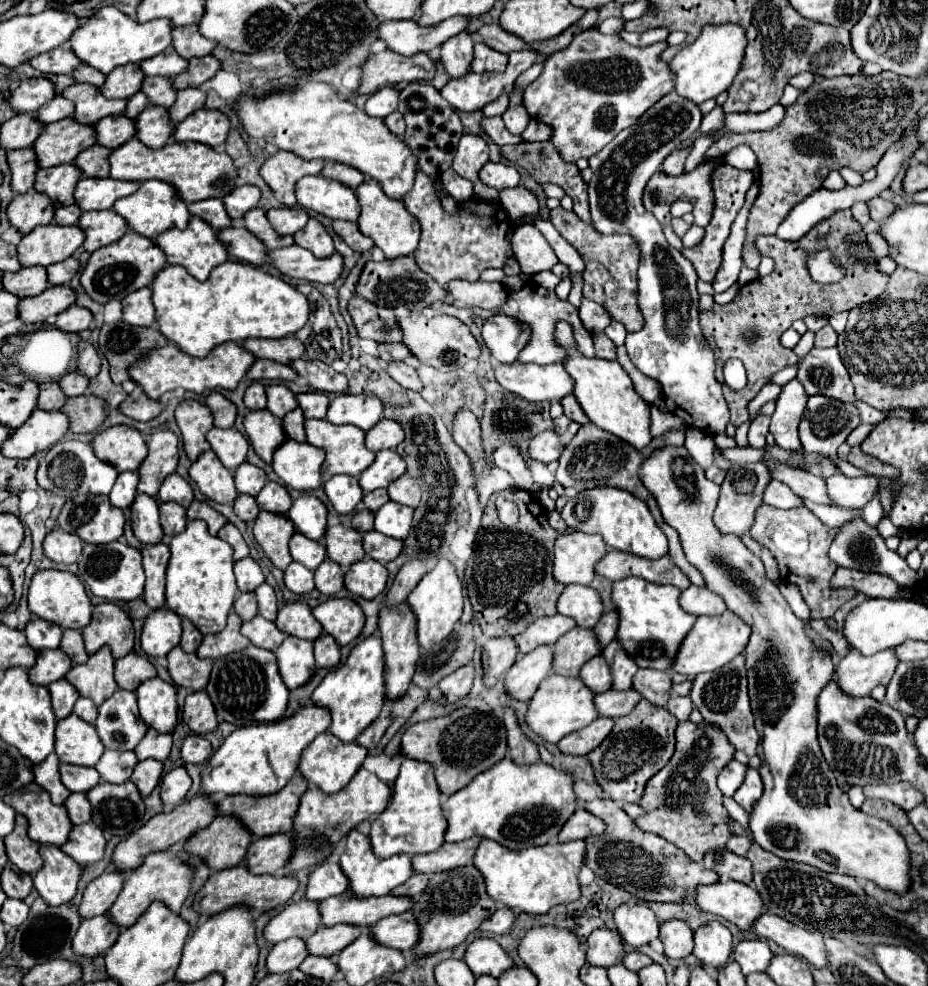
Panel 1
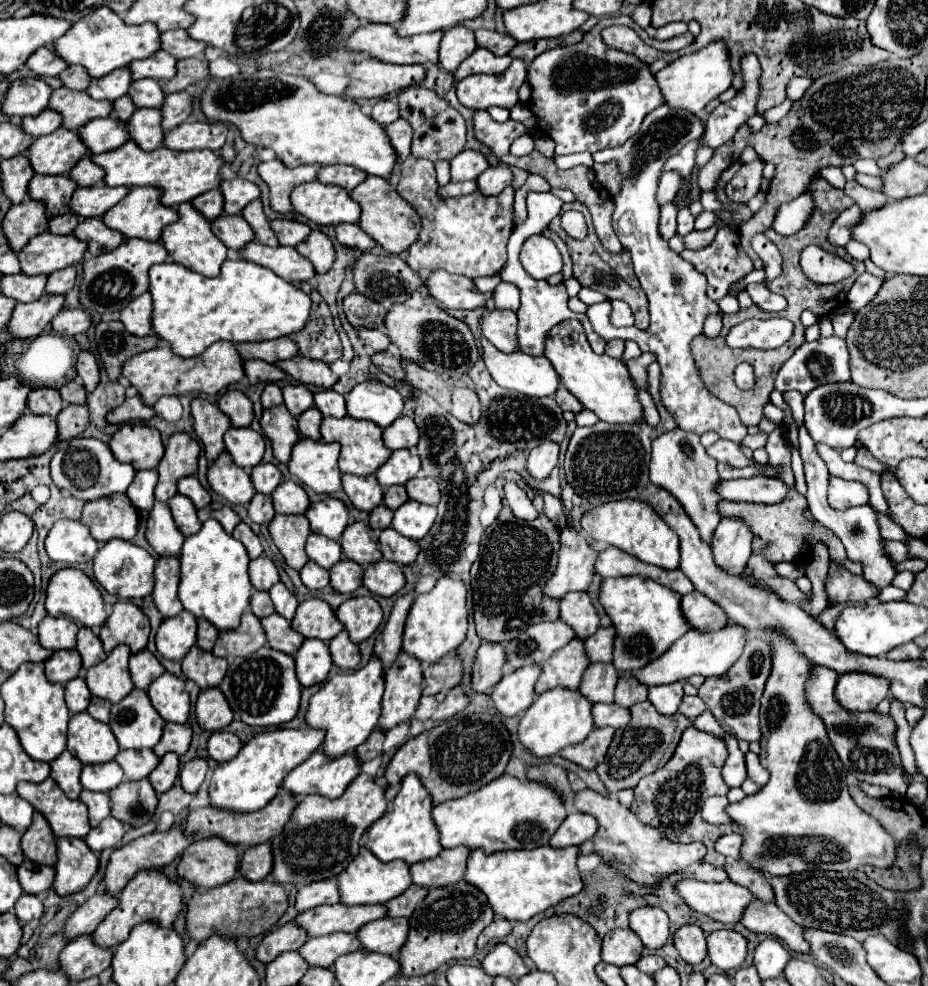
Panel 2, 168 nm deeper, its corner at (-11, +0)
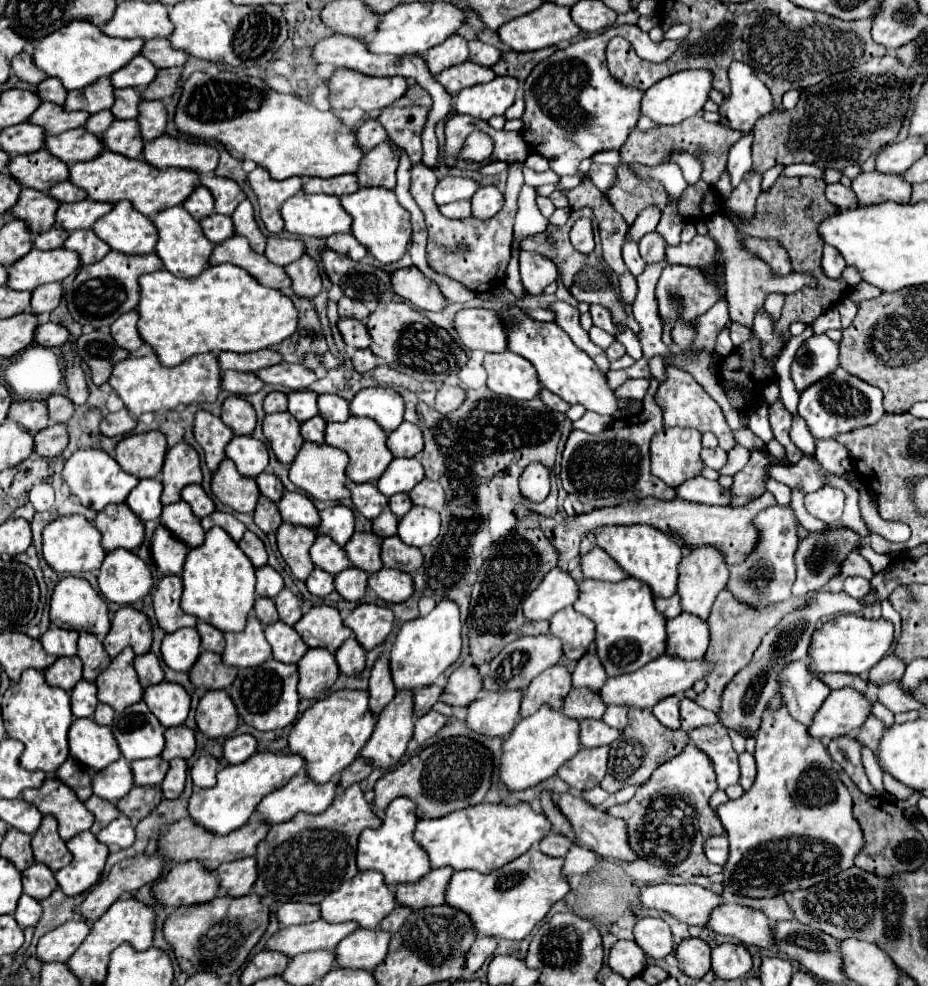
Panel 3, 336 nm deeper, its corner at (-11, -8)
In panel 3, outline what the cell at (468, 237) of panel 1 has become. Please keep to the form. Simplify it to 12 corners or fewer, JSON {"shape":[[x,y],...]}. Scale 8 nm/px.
{"shape":[[524,162],[508,164],[490,220],[450,220],[438,178],[412,164],[410,194],[428,226],[428,264],[474,292],[506,278]]}

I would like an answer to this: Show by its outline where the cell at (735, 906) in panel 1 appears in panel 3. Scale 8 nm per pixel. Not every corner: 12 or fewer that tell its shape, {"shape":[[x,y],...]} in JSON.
{"shape":[[694,884],[646,886],[646,908],[706,926],[720,894]]}

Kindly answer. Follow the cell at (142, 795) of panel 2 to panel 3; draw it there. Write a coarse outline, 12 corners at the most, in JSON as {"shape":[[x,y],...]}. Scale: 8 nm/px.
{"shape":[[134,786],[116,808],[138,824],[162,800],[160,786]]}

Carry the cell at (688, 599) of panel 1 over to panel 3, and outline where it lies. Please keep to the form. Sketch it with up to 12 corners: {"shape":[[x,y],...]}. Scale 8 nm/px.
{"shape":[[682,612],[668,620],[666,654],[702,658],[706,620]]}

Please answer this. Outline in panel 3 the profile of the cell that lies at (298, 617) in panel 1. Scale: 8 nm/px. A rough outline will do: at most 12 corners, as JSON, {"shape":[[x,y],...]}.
{"shape":[[316,606],[294,626],[310,648],[336,652],[352,636],[332,606]]}

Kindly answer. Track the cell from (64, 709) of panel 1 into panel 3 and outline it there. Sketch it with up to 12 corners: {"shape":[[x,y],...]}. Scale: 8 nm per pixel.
{"shape":[[80,680],[70,692],[74,718],[90,718],[96,684]]}

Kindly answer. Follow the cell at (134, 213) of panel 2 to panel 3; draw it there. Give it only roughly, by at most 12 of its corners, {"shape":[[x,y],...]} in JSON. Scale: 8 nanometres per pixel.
{"shape":[[128,200],[92,230],[112,250],[150,254],[158,230]]}

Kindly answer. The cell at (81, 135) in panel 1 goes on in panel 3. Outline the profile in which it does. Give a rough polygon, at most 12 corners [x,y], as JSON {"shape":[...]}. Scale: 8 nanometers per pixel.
{"shape":[[46,148],[14,156],[10,174],[48,192],[68,180],[68,164]]}

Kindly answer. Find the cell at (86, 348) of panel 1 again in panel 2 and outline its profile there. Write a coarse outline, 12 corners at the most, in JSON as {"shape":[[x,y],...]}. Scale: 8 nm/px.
{"shape":[[80,352],[76,370],[86,392],[100,382],[92,352]]}

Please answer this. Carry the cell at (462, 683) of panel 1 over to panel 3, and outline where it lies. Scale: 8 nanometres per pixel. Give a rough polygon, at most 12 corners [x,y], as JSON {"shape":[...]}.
{"shape":[[436,710],[416,718],[414,740],[422,746],[446,724]]}

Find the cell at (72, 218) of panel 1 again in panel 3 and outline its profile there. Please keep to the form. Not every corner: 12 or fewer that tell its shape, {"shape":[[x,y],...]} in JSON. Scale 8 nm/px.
{"shape":[[52,228],[34,238],[40,250],[62,248],[68,232]]}

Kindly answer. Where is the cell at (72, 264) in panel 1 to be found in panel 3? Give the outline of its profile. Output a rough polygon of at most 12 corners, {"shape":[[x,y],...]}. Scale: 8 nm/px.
{"shape":[[62,284],[32,292],[32,312],[52,312],[62,300]]}

